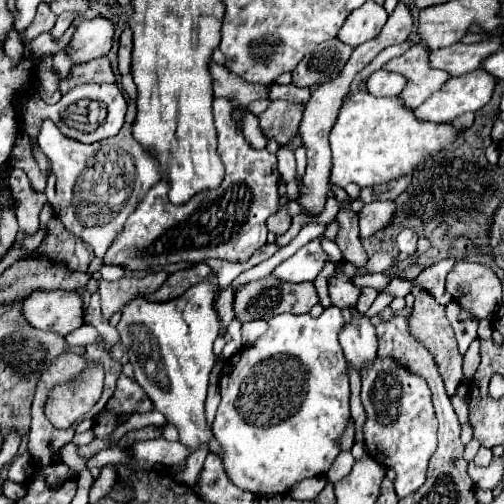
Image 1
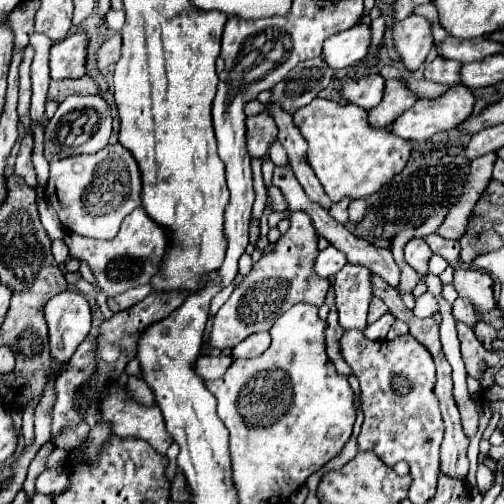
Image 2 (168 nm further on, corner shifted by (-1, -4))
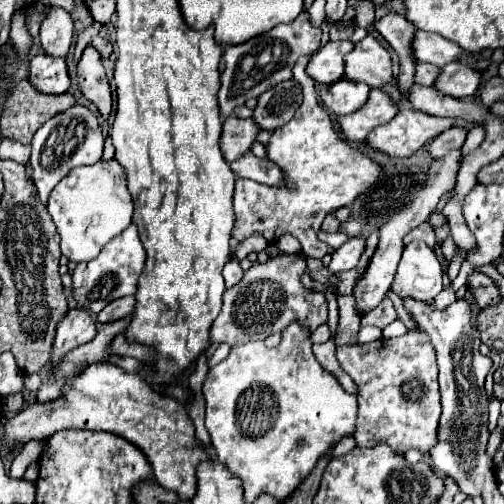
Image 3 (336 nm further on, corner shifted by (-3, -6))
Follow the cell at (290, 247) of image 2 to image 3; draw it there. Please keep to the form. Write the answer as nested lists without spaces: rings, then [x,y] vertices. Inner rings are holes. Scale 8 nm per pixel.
[[[279,255],[263,265],[253,265],[243,279],[223,293],[223,309],[211,327],[213,345],[241,345],[247,341],[263,341],[275,331],[283,331],[289,323],[299,323],[307,331],[315,331],[327,321],[325,295],[307,291],[299,277],[305,273],[305,255]]]

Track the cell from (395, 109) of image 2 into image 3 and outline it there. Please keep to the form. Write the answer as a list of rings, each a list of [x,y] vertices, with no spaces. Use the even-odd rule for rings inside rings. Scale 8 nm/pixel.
[[[371,89],[369,99],[361,109],[349,115],[337,115],[335,123],[349,143],[363,145],[365,135],[371,129],[389,123],[395,115],[397,115],[397,105],[389,99],[389,95],[383,93],[381,89]]]

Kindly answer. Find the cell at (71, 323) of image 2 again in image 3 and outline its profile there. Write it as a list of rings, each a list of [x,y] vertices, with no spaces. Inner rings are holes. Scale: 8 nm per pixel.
[[[85,309],[67,311],[67,315],[61,319],[61,325],[57,327],[51,351],[51,363],[57,363],[61,355],[65,355],[67,351],[83,343],[89,343],[95,335],[97,335],[97,325]]]

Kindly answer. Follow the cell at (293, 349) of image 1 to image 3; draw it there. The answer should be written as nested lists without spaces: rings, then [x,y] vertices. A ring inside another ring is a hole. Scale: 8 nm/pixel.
[[[295,323],[283,329],[281,345],[267,349],[263,341],[243,343],[231,347],[227,359],[209,369],[203,385],[207,401],[205,427],[211,435],[215,457],[235,473],[243,483],[245,503],[253,503],[263,493],[285,501],[297,485],[311,473],[317,459],[345,435],[355,431],[357,399],[339,385],[339,381],[325,371],[311,351],[311,333],[301,331]]]

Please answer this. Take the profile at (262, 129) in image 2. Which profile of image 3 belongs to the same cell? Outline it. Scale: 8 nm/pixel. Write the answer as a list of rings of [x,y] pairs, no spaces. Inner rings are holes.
[[[235,115],[225,119],[221,139],[219,139],[223,159],[227,163],[231,163],[231,161],[239,159],[245,151],[249,151],[251,143],[257,137],[257,131],[259,131],[259,127],[257,127],[257,123],[253,123],[253,119],[237,119]]]

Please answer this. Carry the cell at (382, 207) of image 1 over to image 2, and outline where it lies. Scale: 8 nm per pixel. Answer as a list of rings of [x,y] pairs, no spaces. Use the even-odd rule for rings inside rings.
[[[355,199],[355,201],[351,201],[351,205],[349,205],[349,221],[351,221],[351,223],[359,223],[359,221],[365,217],[365,213],[367,213],[367,203],[365,203],[365,199]]]

